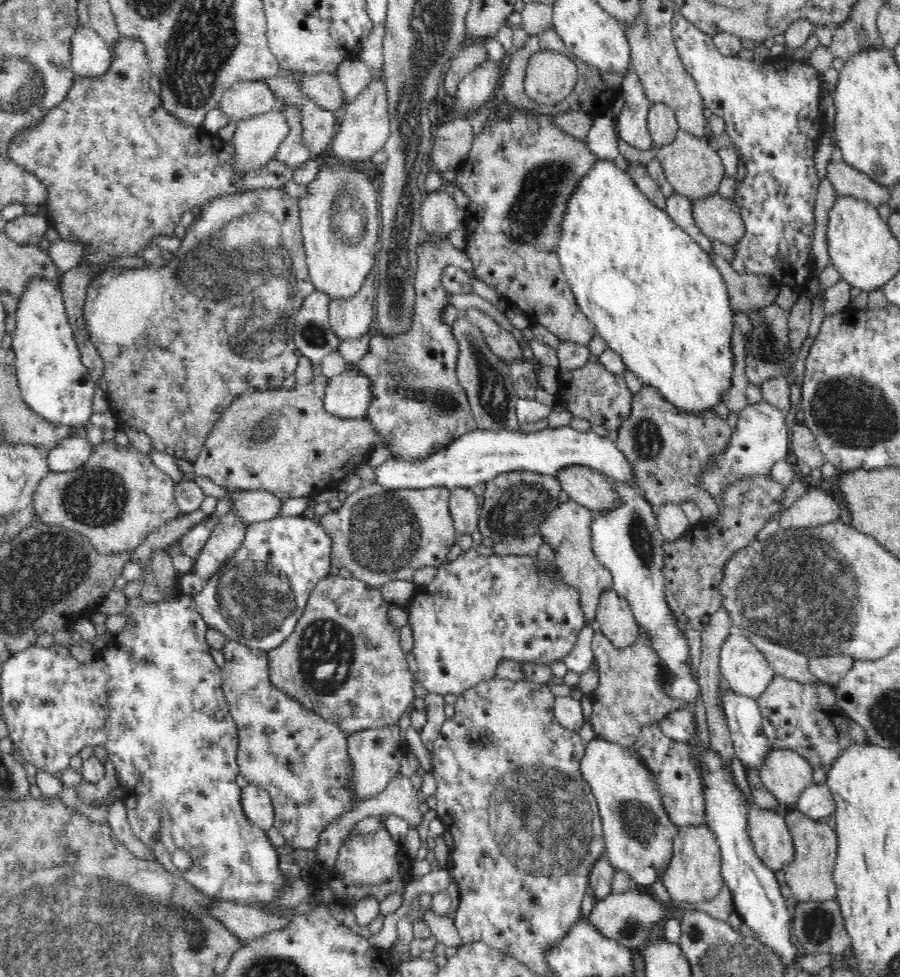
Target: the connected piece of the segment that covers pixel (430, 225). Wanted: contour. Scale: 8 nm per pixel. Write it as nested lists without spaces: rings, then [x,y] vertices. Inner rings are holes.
[[[445,187],[428,194],[420,207],[423,230],[436,229],[447,236],[452,229],[463,227],[465,211]]]

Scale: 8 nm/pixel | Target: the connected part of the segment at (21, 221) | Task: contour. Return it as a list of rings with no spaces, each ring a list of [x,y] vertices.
[[[22,215],[7,221],[4,232],[19,245],[37,245],[50,232],[52,224],[46,215]]]

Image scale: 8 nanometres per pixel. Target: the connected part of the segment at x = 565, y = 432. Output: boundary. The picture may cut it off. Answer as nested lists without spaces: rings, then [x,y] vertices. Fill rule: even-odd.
[[[571,427],[544,429],[540,432],[521,434],[518,431],[480,431],[469,433],[452,442],[447,449],[437,453],[427,462],[410,465],[387,459],[375,470],[375,481],[388,488],[471,489],[480,482],[487,483],[500,474],[514,472],[535,472],[544,476],[558,477],[563,470],[584,467],[608,477],[616,485],[636,488],[636,471],[632,462],[609,437],[599,436],[592,431],[578,432]]]

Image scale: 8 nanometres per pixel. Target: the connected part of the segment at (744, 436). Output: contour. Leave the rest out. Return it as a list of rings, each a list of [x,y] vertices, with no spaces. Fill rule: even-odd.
[[[762,399],[756,404],[748,404],[739,414],[736,432],[732,434],[732,442],[728,453],[712,474],[704,476],[704,485],[710,494],[717,493],[724,482],[734,475],[748,473],[770,473],[770,468],[779,460],[791,459],[791,437],[786,426],[785,413],[777,406]]]

